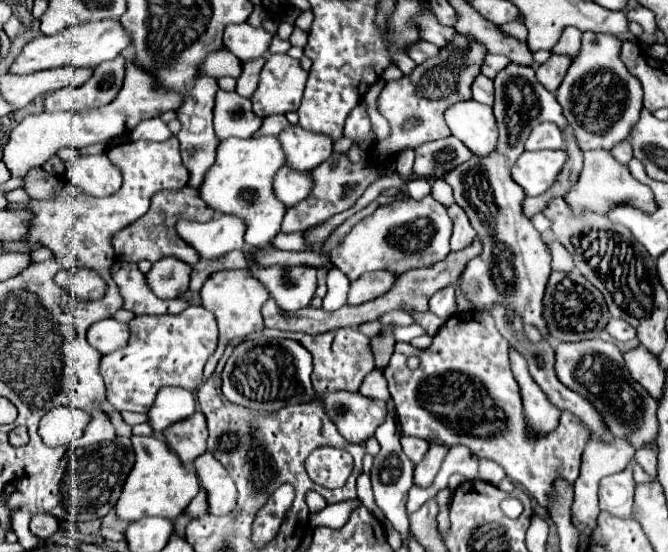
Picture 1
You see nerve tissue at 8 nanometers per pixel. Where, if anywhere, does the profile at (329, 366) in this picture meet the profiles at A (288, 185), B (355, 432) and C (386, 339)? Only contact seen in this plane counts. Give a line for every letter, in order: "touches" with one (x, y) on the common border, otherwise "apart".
A: apart
B: touches (339, 390)
C: touches (372, 352)

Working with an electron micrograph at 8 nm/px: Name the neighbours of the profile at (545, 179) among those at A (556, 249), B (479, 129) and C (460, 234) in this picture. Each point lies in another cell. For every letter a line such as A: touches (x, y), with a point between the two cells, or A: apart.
A: apart
B: apart
C: apart

